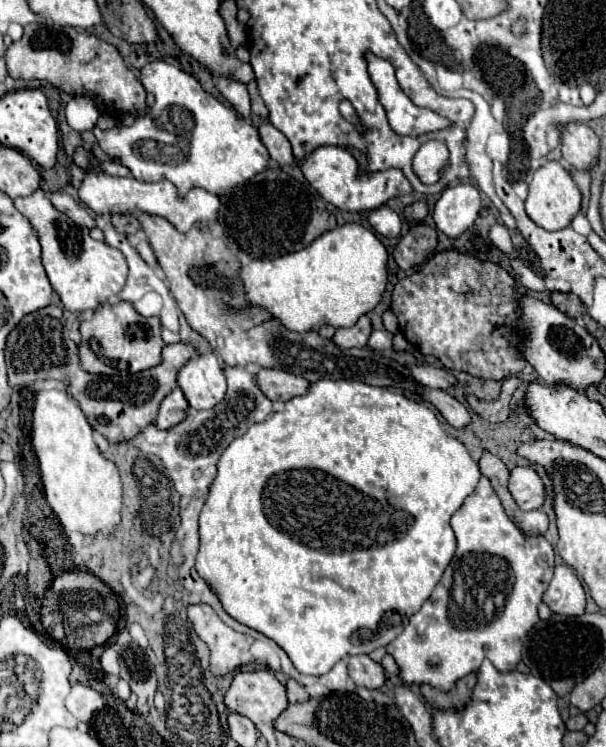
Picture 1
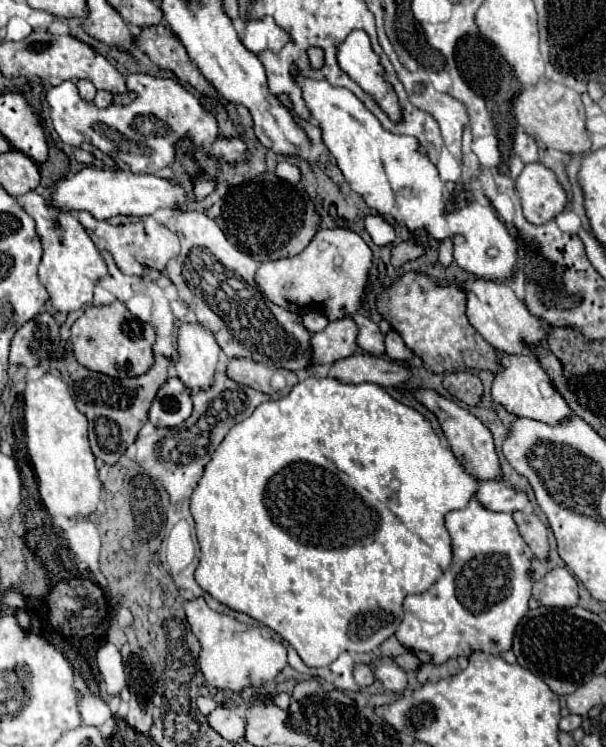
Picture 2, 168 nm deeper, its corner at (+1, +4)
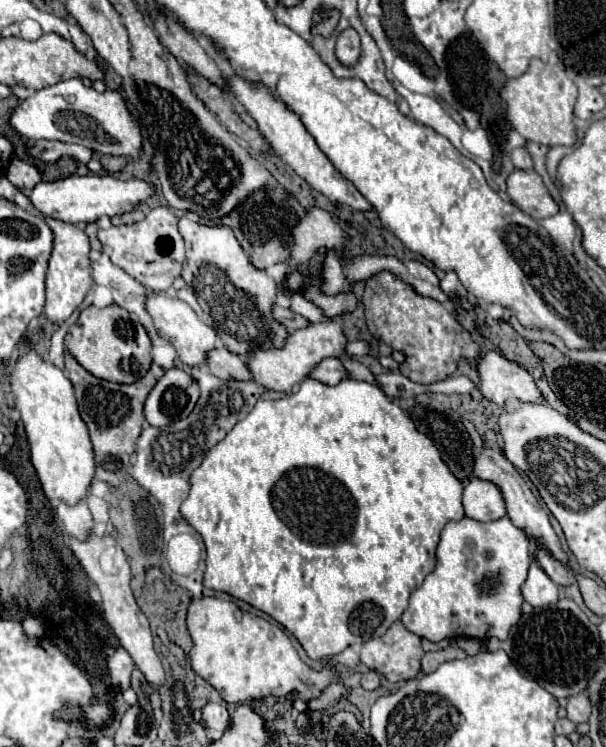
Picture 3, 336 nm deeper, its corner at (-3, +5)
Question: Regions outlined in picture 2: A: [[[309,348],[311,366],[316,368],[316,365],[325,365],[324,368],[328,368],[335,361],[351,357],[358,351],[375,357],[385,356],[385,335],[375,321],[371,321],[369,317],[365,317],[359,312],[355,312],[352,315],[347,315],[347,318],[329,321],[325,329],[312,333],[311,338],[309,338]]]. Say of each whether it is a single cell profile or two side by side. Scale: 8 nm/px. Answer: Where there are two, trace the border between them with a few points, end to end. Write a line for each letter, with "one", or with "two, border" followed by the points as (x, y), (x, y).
A: two, border (347, 318), (356, 326), (355, 342), (358, 350)

